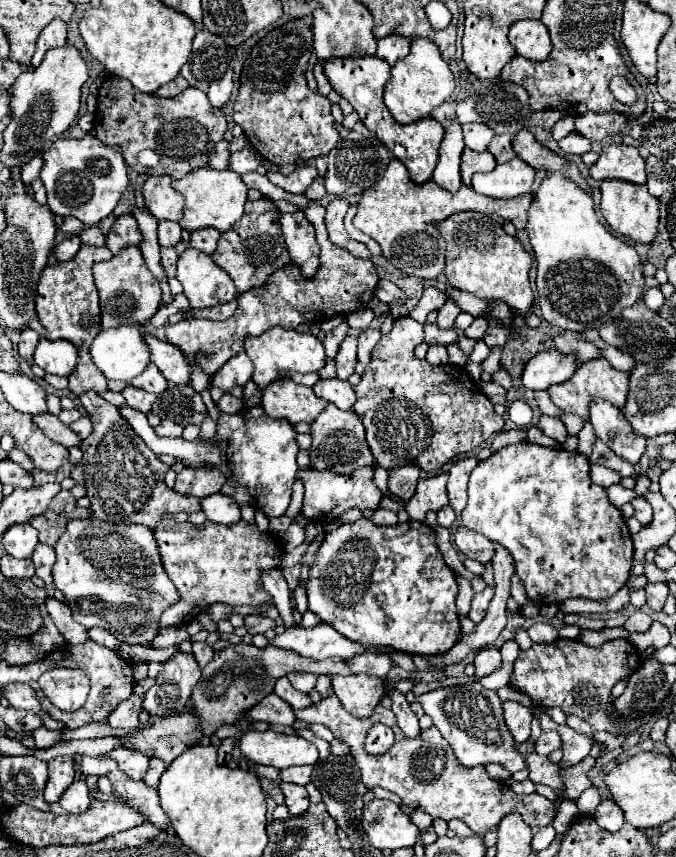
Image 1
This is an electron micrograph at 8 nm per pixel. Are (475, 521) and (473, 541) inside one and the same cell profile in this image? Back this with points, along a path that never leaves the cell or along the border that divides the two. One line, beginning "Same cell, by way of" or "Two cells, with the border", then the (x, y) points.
Two cells, with the border (462, 524), (465, 524), (472, 530), (481, 532), (484, 536), (486, 536), (486, 538), (489, 538), (490, 540), (492, 540), (492, 542), (495, 543)

